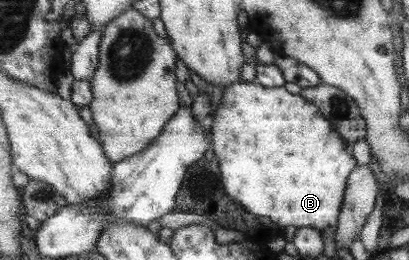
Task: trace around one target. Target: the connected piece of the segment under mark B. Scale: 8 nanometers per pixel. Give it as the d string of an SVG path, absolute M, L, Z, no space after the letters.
M241 80L224 90L222 103L212 115L210 137L220 158L228 196L244 204L252 214L272 218L282 228L310 226L325 234L338 234L349 178L357 170L358 162L351 145L317 105L302 95L288 92L286 87L266 88L258 82Z

